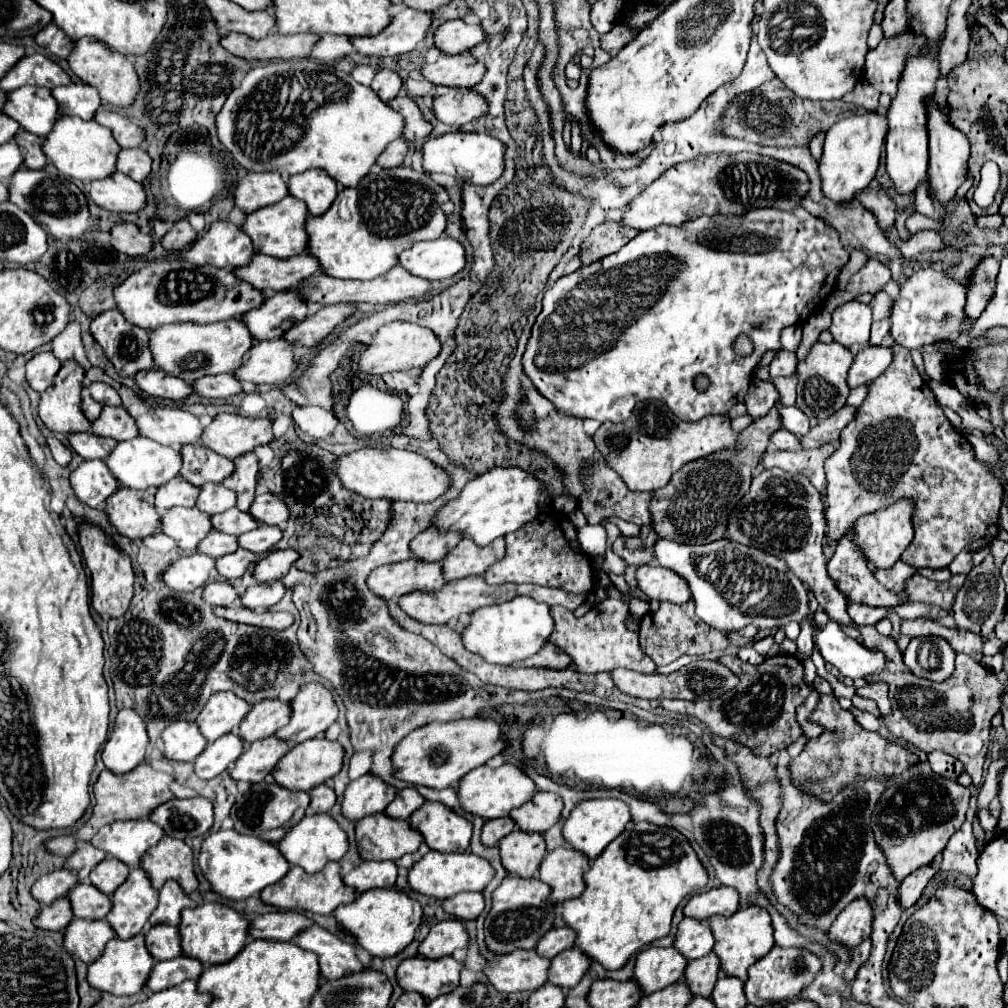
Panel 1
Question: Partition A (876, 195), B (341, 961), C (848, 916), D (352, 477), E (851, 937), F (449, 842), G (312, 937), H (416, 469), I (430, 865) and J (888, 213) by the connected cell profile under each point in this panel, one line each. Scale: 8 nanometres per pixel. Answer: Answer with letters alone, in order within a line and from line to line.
A J
B G
C E
D H
F
I

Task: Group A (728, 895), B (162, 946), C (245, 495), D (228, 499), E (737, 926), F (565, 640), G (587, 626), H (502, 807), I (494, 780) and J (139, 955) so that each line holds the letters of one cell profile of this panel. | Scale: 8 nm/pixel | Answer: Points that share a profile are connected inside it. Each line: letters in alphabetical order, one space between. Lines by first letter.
A
B
C
D
E
F G
H I
J

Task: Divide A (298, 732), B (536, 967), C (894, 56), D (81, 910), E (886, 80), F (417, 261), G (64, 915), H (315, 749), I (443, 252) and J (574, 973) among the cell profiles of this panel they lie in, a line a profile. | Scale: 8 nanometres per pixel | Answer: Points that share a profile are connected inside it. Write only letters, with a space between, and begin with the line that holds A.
A
B
C E
D
F I
G
H
J

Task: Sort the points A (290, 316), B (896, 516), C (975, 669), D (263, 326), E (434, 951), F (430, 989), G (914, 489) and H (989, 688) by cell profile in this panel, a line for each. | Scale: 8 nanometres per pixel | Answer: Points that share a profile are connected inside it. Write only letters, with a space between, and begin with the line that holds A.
A D
B
C H
E
F
G

